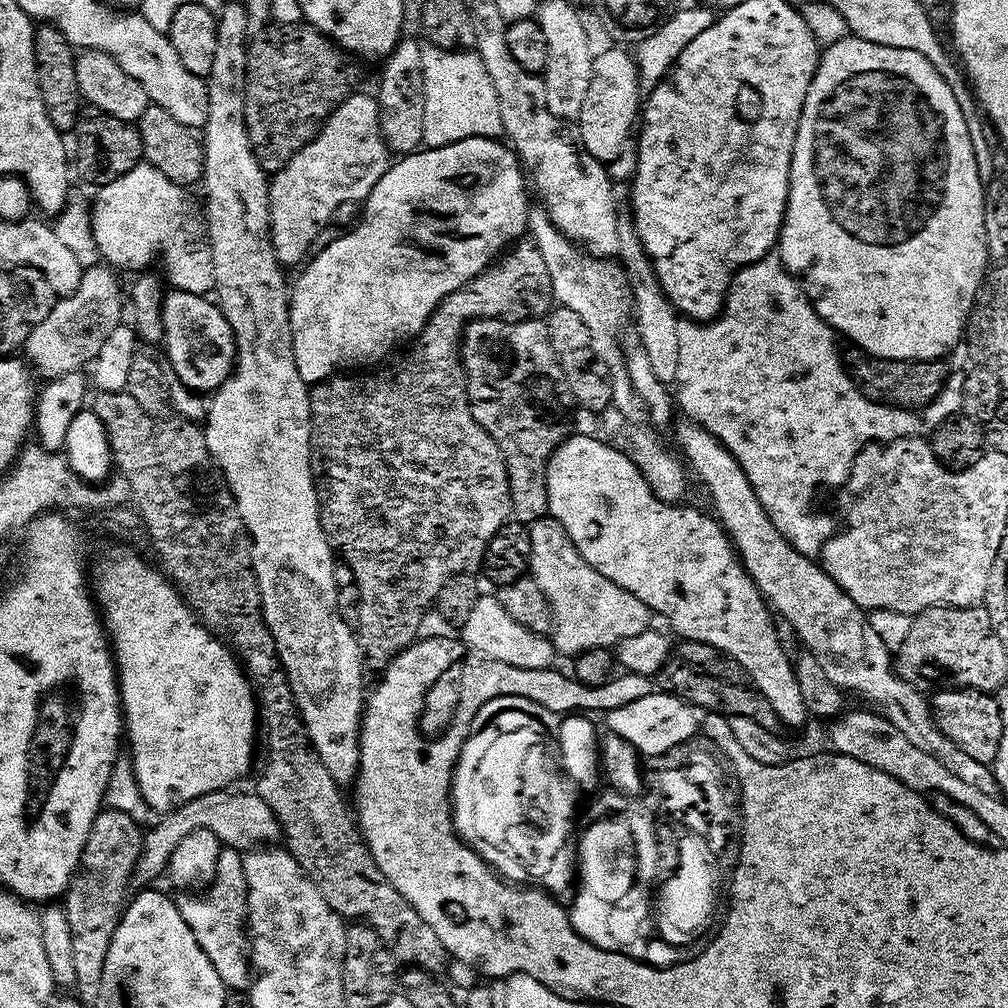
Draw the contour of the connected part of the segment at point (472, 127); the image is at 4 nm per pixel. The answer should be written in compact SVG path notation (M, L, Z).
M421 47L420 78L424 94L424 114L420 128L424 131L423 143L429 148L440 148L443 144L453 144L467 136L479 136L484 129L484 112L496 111L494 86L482 66L479 56L472 50L449 50L446 48Z

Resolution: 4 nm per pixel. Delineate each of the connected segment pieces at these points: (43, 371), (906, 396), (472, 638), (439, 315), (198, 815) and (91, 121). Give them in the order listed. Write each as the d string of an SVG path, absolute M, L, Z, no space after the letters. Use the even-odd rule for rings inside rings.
M102 264L85 269L75 291L59 297L50 314L31 327L24 356L42 379L61 377L62 374L83 369L86 363L93 363L107 335L122 322L122 286L113 273L113 269Z
M845 347L842 352L842 363L850 370L852 383L867 400L876 404L889 404L892 408L923 410L932 399L944 389L944 381L950 375L950 369L939 360L887 360L881 356L858 355L857 349Z
M481 595L478 602L474 602L474 610L470 610L470 618L466 618L462 625L462 639L473 652L498 662L506 662L510 666L518 666L526 670L552 668L554 649L552 641L547 635L530 630L522 626L522 622L514 622L506 610L496 601L495 595Z
M531 242L517 243L515 246L509 247L507 251L505 251L503 255L495 261L495 263L485 268L484 271L479 272L478 275L469 282L469 284L464 285L464 287L460 288L456 292L451 292L450 295L445 296L444 299L437 304L435 310L432 311L432 317L425 322L424 328L419 332L415 339L411 341L411 344L413 343L412 349L410 349L409 352L401 358L400 364L385 363L383 366L377 367L375 370L365 371L368 372L365 376L356 376L360 374L333 374L329 376L327 380L322 380L319 384L311 385L308 397L312 403L312 458L314 461L314 479L318 493L318 503L320 505L320 525L326 534L329 544L331 544L333 549L338 553L339 559L341 556L341 558L344 559L341 561L343 561L343 563L351 570L353 581L358 586L360 605L358 606L358 619L355 622L354 631L356 633L356 639L360 645L361 653L366 657L367 663L369 660L372 664L380 664L379 666L387 665L388 661L391 660L396 653L400 652L403 648L407 648L409 644L413 643L413 641L417 639L416 631L418 630L418 622L422 621L424 612L433 607L438 590L442 590L442 582L446 582L446 578L450 578L454 574L462 574L463 572L475 573L484 563L484 551L490 542L490 538L494 538L494 534L498 534L500 527L503 524L507 524L512 516L510 486L508 485L508 475L506 474L506 466L504 465L504 456L501 454L498 445L494 442L494 438L490 438L490 434L486 434L486 430L482 430L482 426L478 426L478 422L472 413L472 407L468 404L468 390L464 383L464 368L460 364L460 338L464 335L464 327L467 326L469 320L475 320L477 318L527 320L533 314L547 313L550 308L551 291L552 283L550 282L550 274L546 270L546 262L542 262L542 254L536 248L535 244Z
M221 790L207 792L198 798L190 798L184 804L170 812L165 812L152 829L144 832L144 841L140 847L140 853L136 859L136 865L132 870L131 887L143 890L153 883L156 875L163 873L168 867L168 859L174 854L178 842L186 834L196 832L199 828L210 830L226 848L237 850L252 850L257 846L268 846L275 836L281 835L282 829L279 820L272 812L272 807L266 803L255 791L232 792L233 790Z
M85 107L76 117L76 172L88 184L103 186L114 182L122 174L129 172L141 159L146 144L139 127L129 121L119 120L106 114L100 108Z

